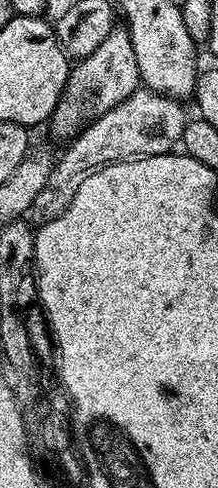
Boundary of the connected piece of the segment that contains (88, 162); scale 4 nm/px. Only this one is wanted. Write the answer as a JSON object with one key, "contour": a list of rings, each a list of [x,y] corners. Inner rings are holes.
{"contour":[[[139,88],[132,92],[132,96],[128,96],[128,100],[95,118],[71,141],[74,143],[63,152],[62,159],[59,157],[55,161],[54,171],[48,176],[48,184],[44,184],[44,192],[40,192],[34,201],[33,221],[41,224],[64,212],[72,196],[76,196],[82,181],[95,170],[117,162],[131,162],[137,158],[171,153],[181,143],[188,121],[188,113],[182,106],[185,105],[179,99]]]}

